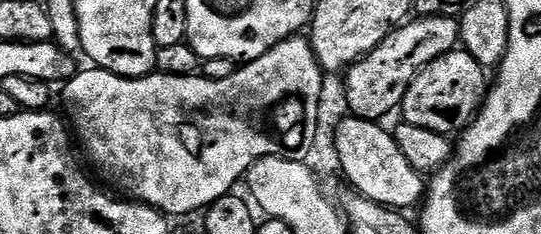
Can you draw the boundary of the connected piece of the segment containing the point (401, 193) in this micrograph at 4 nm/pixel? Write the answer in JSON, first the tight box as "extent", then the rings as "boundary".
{"extent":[336,115,426,210],"boundary":[[[351,115],[345,117],[336,129],[336,157],[345,179],[356,188],[353,190],[387,209],[415,210],[426,196],[426,181],[421,173],[410,167],[395,136],[389,130],[387,133],[383,124]]]}

